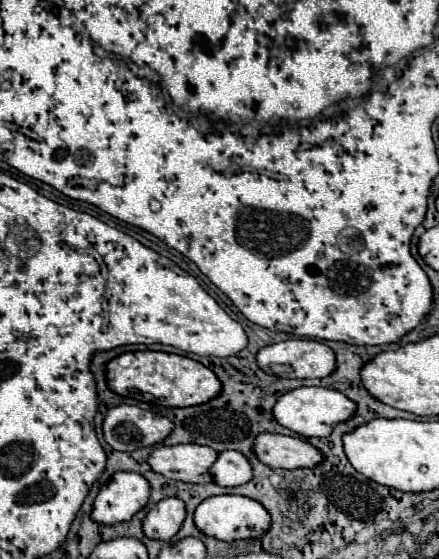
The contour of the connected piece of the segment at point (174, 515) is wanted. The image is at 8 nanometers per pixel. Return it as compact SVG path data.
M177 497L161 499L143 519L143 533L149 539L171 539L185 519L185 503Z

